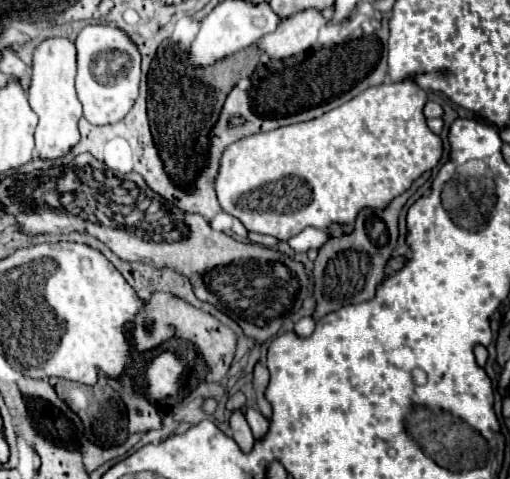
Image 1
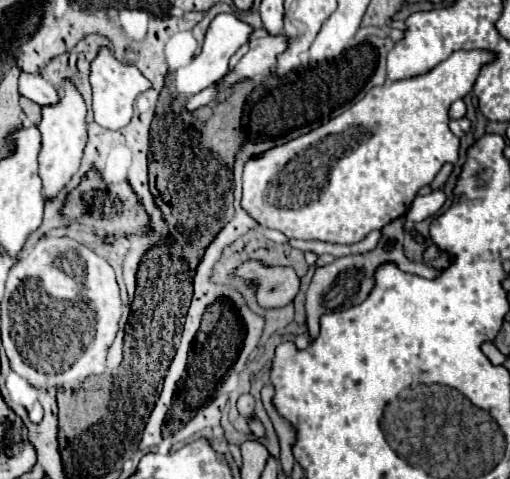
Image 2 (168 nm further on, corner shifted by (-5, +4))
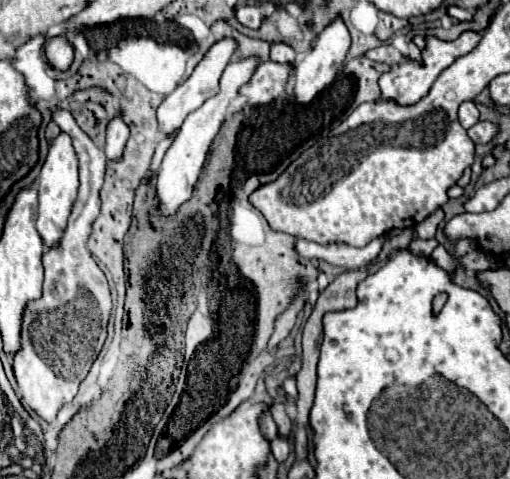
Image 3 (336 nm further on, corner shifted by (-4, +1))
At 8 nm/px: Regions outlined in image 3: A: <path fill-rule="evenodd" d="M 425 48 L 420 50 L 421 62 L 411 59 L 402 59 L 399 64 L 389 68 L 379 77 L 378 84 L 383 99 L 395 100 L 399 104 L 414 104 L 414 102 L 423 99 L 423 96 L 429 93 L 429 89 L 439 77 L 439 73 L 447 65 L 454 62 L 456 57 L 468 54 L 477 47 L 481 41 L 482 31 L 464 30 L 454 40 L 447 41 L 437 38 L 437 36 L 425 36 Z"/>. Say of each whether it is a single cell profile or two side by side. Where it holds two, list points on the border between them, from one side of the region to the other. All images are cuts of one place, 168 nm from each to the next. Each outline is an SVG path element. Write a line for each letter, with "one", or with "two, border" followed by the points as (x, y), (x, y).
A: one

